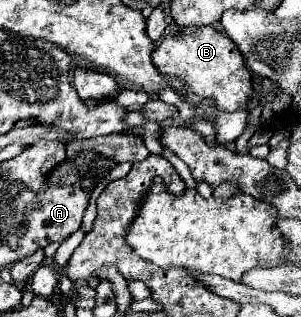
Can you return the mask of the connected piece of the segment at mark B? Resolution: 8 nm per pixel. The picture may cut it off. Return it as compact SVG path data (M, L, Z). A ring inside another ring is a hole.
M211 26L181 28L177 36L165 36L153 52L153 64L163 76L177 78L187 88L183 96L191 106L211 98L217 110L235 112L239 108L247 108L249 94L253 92L251 72L247 70L239 48L235 48L231 40L227 42L227 36Z

